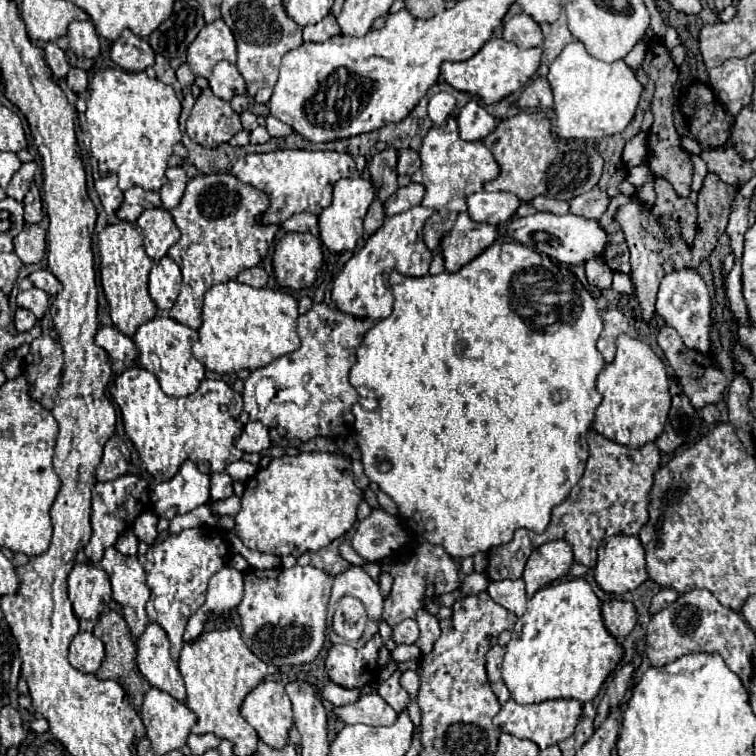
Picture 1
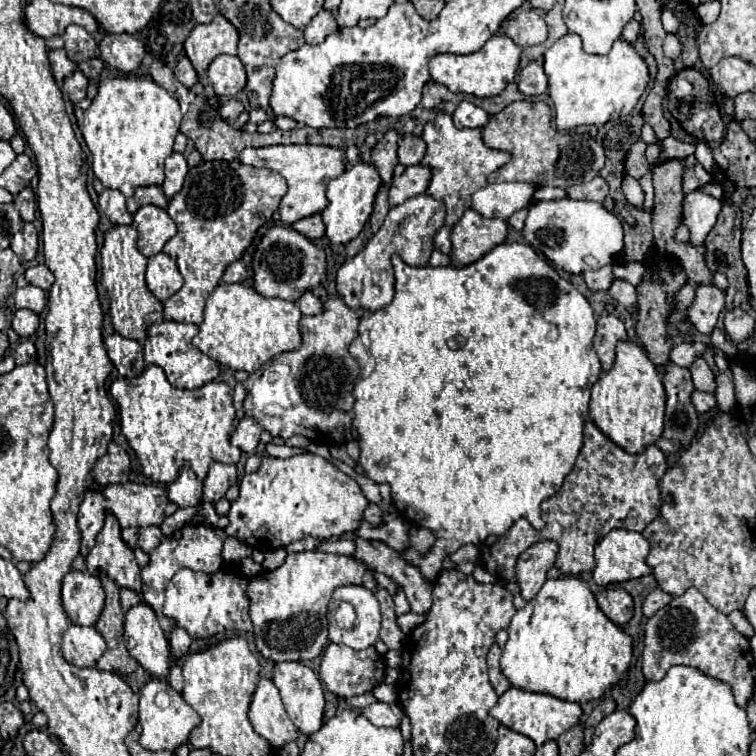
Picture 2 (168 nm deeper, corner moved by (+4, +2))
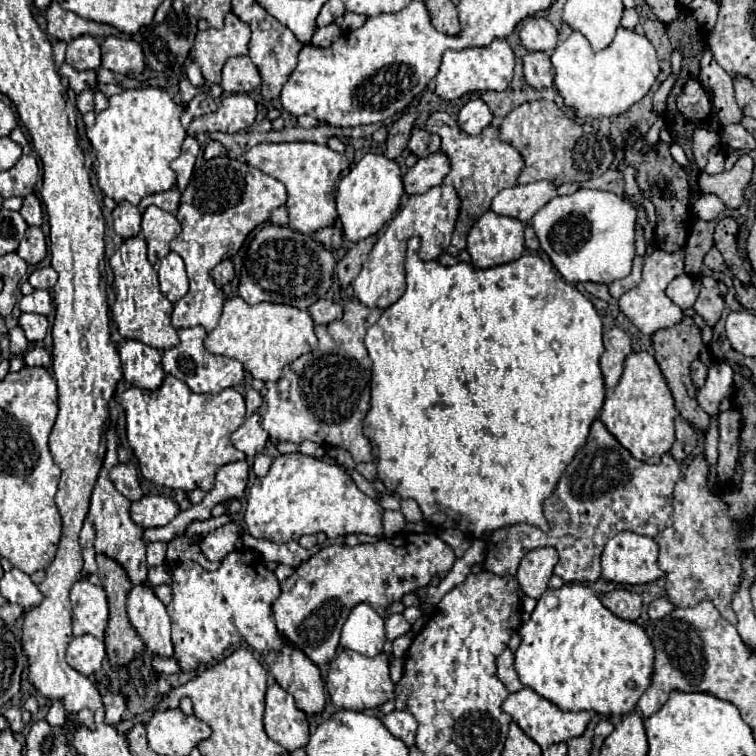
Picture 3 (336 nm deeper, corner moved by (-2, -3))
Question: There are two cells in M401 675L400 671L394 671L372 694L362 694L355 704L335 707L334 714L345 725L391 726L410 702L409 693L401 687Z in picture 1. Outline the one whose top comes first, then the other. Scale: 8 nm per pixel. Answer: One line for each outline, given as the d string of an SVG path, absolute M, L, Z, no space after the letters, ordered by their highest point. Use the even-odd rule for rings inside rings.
M396 670L389 678L386 678L383 683L380 683L377 694L393 707L395 712L404 712L410 702L409 693L401 687L400 676L402 673Z
M376 690L372 694L362 694L355 704L335 707L334 712L345 725L360 723L374 727L391 726L398 719L398 712Z

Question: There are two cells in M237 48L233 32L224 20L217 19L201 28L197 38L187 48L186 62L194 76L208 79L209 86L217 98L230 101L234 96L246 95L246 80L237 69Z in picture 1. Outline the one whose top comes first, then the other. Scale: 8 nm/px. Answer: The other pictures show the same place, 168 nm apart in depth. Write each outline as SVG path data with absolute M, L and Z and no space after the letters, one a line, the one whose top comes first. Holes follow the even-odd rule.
M217 19L201 28L187 48L186 62L194 76L209 79L213 67L221 60L236 63L237 48L233 32L224 20Z
M221 60L215 64L209 86L217 98L230 101L234 96L246 95L247 86L243 75L239 73L236 63Z

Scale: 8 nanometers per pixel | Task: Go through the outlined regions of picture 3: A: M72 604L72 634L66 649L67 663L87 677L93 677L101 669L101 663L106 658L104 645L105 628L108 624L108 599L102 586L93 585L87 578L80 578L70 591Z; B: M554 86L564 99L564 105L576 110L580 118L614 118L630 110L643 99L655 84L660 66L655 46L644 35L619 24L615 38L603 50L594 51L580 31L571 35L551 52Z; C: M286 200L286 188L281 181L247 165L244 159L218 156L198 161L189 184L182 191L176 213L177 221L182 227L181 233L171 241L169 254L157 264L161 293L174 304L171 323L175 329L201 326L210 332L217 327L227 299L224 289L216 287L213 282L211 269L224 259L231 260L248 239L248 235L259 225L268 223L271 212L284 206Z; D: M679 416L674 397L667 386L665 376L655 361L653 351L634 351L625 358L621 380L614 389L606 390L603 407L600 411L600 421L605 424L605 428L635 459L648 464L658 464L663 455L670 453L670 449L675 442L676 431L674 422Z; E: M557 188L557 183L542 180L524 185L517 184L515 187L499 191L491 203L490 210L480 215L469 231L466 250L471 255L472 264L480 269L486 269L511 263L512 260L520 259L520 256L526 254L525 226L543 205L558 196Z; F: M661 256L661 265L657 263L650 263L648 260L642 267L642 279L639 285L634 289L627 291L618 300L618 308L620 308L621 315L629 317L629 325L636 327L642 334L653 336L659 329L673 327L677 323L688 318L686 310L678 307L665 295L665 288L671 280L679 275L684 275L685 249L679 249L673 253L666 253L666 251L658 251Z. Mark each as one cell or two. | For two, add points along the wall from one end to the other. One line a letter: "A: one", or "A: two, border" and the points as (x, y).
A: two, border (74, 636), (92, 634), (96, 638), (103, 640)
B: one
C: two, border (171, 251), (176, 252), (182, 259), (188, 279), (186, 293), (174, 304)
D: one
E: two, border (489, 210), (513, 216), (525, 224)
F: one

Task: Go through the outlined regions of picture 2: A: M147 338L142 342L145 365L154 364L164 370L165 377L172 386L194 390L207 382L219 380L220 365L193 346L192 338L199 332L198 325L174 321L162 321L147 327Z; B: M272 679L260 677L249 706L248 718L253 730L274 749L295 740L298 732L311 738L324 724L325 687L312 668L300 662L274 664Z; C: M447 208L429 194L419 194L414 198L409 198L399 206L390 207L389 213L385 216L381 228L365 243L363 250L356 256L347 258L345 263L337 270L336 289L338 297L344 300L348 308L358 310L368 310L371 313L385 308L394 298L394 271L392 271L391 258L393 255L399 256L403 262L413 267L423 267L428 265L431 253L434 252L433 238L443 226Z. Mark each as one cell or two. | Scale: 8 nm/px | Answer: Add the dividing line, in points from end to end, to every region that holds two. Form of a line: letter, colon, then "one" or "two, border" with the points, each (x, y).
A: one
B: two, border (272, 679), (271, 681), (279, 692), (286, 714), (298, 731)
C: one

